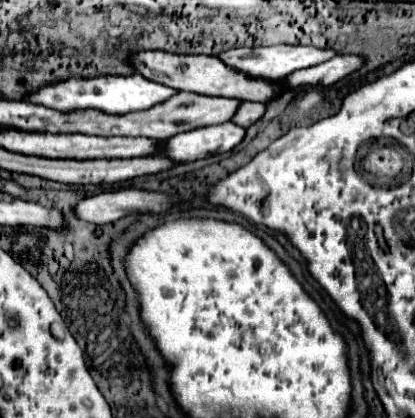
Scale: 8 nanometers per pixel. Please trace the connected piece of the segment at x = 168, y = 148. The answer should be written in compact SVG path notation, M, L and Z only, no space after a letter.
M234 123L200 127L200 129L192 129L192 131L166 139L160 145L160 151L156 155L172 159L176 163L196 161L206 155L226 153L226 151L234 149L242 141L244 133L246 131L242 127L236 127Z

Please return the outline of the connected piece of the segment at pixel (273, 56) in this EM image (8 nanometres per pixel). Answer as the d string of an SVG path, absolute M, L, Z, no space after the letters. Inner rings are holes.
M272 45L272 47L240 47L240 49L228 49L218 55L228 67L248 75L250 79L264 79L264 81L276 81L284 75L290 75L292 71L314 67L318 63L324 63L332 59L336 53L332 49L318 49L318 47L302 47L302 45Z

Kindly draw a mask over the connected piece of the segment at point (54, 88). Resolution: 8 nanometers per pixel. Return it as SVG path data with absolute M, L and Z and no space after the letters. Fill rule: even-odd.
M136 73L128 77L112 75L112 77L94 77L94 79L68 79L68 81L60 81L54 85L44 85L38 91L24 95L22 101L32 103L32 105L42 105L60 113L98 109L110 115L124 115L130 111L144 111L148 107L154 107L156 103L162 103L164 99L168 99L168 95L174 95L174 91L160 83L152 83Z

